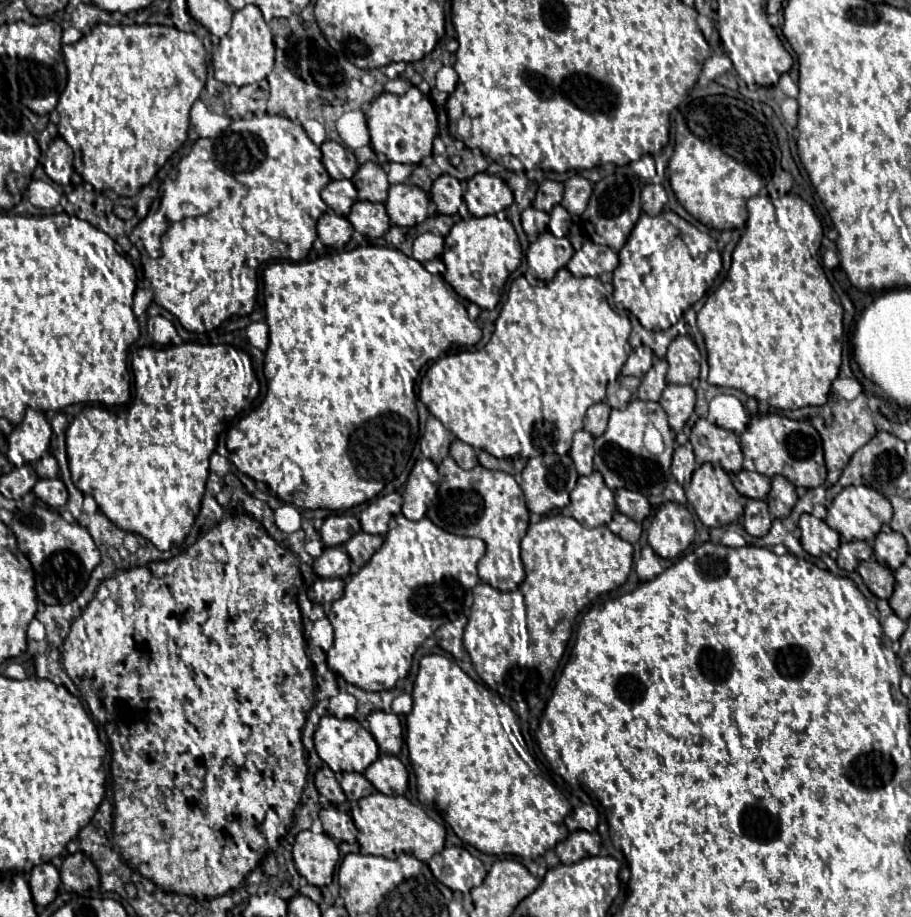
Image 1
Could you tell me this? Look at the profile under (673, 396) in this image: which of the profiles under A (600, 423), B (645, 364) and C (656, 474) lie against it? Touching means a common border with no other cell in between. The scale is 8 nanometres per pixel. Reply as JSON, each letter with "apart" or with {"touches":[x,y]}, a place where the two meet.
{"A":"apart","B":"apart","C":{"touches":[667,416]}}

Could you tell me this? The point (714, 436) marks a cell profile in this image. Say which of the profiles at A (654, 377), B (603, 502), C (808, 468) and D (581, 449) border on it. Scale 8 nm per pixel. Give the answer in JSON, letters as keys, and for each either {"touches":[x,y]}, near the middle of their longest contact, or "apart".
{"A":"apart","B":"apart","C":{"touches":[741,451]},"D":"apart"}

